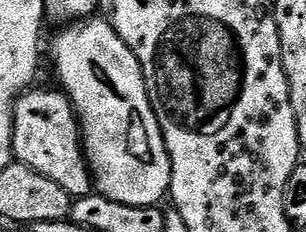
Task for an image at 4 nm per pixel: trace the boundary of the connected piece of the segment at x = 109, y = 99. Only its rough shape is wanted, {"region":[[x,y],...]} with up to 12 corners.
{"region":[[92,16],[55,46],[94,189],[168,197],[137,56]]}

